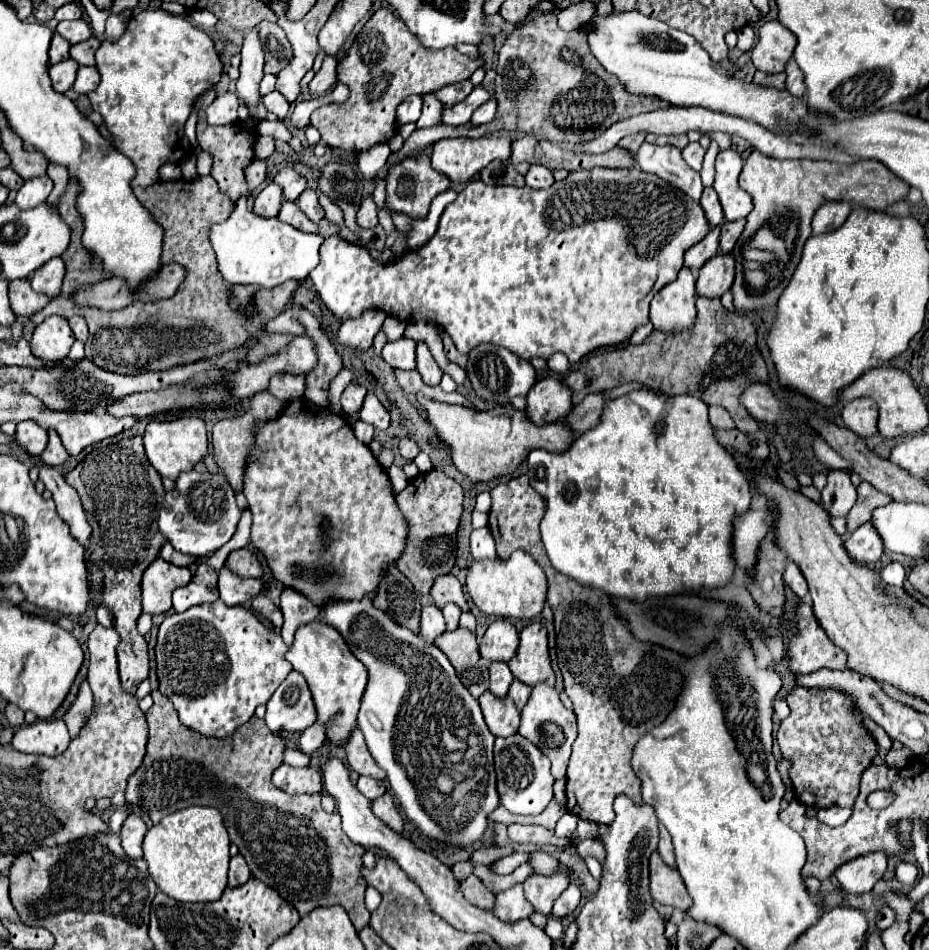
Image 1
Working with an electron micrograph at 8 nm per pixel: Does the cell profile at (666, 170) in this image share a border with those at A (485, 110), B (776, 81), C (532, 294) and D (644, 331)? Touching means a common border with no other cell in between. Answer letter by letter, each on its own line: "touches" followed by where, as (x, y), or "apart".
A: apart
B: apart
C: touches (667, 183)
D: apart

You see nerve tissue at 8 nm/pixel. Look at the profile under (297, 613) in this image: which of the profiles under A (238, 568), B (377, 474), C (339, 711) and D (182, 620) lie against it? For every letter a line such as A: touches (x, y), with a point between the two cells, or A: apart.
A: apart
B: touches (304, 594)
C: touches (299, 627)
D: touches (283, 639)

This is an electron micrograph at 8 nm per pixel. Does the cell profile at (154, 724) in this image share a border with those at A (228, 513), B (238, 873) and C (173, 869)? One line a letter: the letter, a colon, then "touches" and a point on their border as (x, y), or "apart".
A: apart
B: touches (246, 862)
C: touches (201, 805)

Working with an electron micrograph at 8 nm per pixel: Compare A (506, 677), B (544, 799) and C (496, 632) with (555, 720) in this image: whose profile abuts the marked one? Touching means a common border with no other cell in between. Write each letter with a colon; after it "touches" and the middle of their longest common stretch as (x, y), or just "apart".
A: apart
B: touches (541, 751)
C: apart

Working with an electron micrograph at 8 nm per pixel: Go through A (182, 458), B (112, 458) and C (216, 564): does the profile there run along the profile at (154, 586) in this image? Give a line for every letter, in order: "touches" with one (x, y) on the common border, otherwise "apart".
A: apart
B: touches (141, 580)
C: touches (178, 587)

